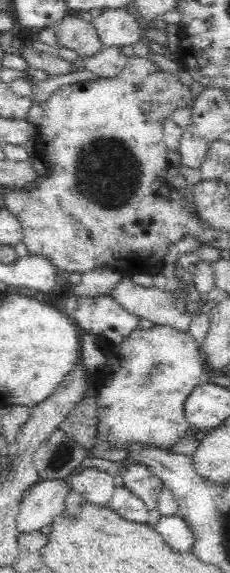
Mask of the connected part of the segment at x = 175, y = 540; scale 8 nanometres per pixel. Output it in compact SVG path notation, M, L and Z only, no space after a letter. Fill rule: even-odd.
M163 515L159 518L154 529L161 535L167 546L171 547L171 550L184 554L192 551L195 535L181 515Z

